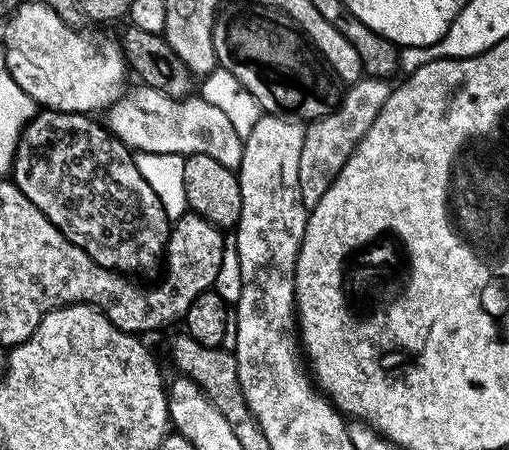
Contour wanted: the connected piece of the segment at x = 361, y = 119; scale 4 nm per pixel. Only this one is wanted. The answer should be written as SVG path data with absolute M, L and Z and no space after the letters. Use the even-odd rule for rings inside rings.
M366 76L343 91L342 101L331 112L306 124L304 144L300 146L300 198L307 210L324 198L324 190L332 186L352 150L362 141L364 134L368 134L368 126L372 126L376 114L384 110L384 102L388 102L391 91L387 81Z

